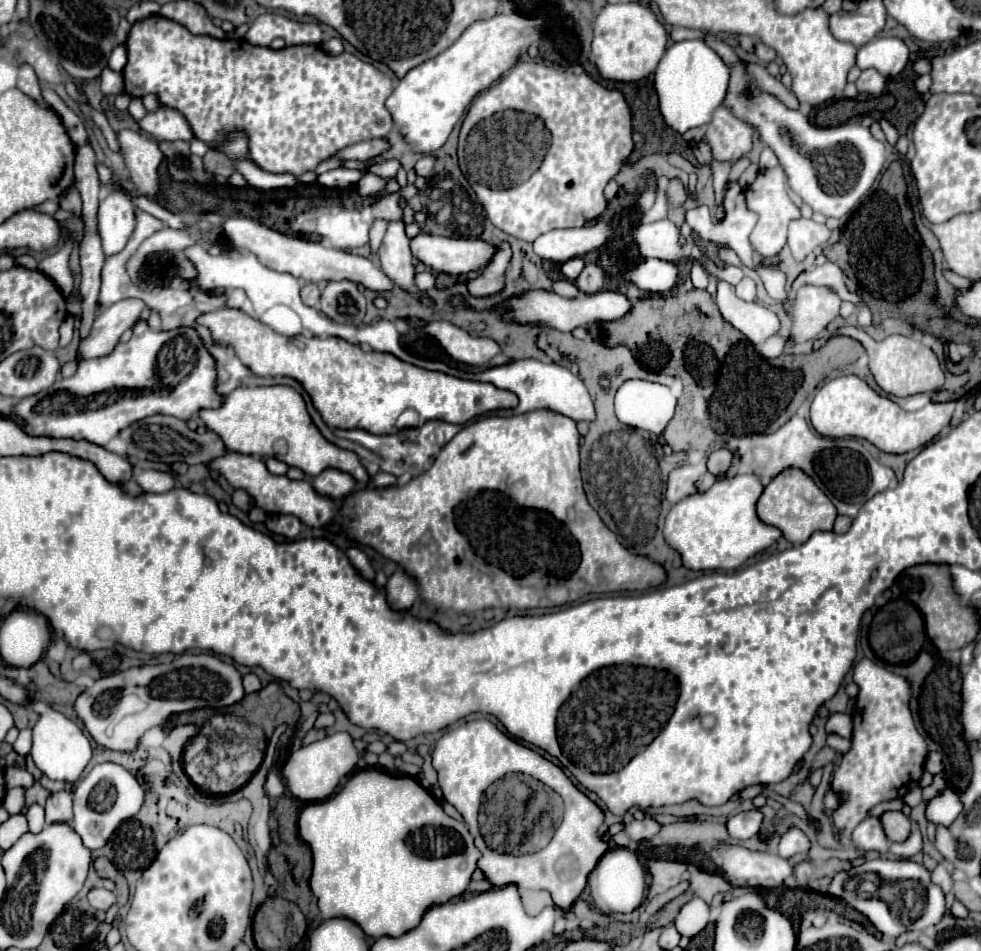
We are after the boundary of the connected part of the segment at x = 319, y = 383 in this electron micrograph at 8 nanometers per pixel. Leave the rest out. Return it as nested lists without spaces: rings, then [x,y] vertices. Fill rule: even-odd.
[[[235,292],[236,300],[226,300],[230,308],[199,316],[197,322],[207,326],[217,342],[233,346],[241,362],[249,366],[253,374],[289,376],[299,380],[329,428],[361,428],[371,434],[393,434],[395,420],[405,408],[415,408],[419,412],[421,426],[435,418],[451,424],[467,424],[475,416],[517,406],[517,396],[513,392],[499,390],[493,384],[425,370],[403,362],[393,354],[363,350],[337,336],[325,340],[305,338],[305,332],[308,336],[313,334],[303,326],[301,316],[291,306],[277,304],[263,314],[255,314],[255,306],[245,292]]]

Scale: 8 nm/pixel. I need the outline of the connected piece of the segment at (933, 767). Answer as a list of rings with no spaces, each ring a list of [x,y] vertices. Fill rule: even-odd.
[[[933,752],[933,756],[929,756],[929,758],[927,758],[927,762],[925,762],[925,770],[927,770],[927,772],[931,772],[931,774],[941,772],[941,770],[943,770],[943,766],[945,766],[945,764],[943,764],[943,756],[941,756],[939,752],[937,752],[937,754]]]

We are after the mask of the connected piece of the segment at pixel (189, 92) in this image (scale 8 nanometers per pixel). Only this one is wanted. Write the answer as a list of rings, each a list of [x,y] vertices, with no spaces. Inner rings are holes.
[[[157,14],[135,22],[125,46],[129,54],[129,62],[123,70],[125,94],[131,98],[155,94],[163,106],[185,116],[195,138],[213,148],[223,142],[225,134],[245,132],[249,138],[247,156],[265,172],[303,174],[315,170],[339,150],[363,140],[383,138],[395,128],[385,108],[385,100],[393,92],[391,78],[349,52],[331,56],[319,46],[309,44],[273,50],[253,46],[247,40],[219,40],[205,34],[191,34],[185,26]]]

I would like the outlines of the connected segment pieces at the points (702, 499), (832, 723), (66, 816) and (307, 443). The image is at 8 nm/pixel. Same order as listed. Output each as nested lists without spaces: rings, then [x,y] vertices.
[[[751,474],[719,478],[705,494],[687,496],[671,508],[665,520],[665,530],[663,530],[667,544],[673,546],[681,554],[683,564],[691,570],[735,570],[739,568],[747,558],[769,548],[781,536],[779,528],[763,524],[755,514],[755,502],[761,492],[763,492],[763,484]]]
[[[831,714],[827,720],[827,732],[835,732],[843,738],[851,736],[851,716],[849,714]]]
[[[59,790],[53,792],[47,802],[45,802],[45,818],[47,822],[57,822],[57,820],[65,820],[71,822],[73,818],[73,800],[71,794],[67,790]]]
[[[239,386],[237,390],[233,390],[231,394],[225,396],[225,404],[221,408],[201,410],[199,416],[201,416],[201,420],[205,422],[205,426],[209,430],[213,430],[215,434],[221,436],[227,450],[231,450],[231,452],[263,456],[263,458],[277,456],[277,460],[285,462],[287,466],[295,466],[295,468],[303,470],[307,476],[319,476],[325,468],[337,468],[337,470],[349,472],[361,484],[369,482],[369,476],[367,476],[365,468],[361,466],[357,454],[349,452],[349,450],[343,450],[343,448],[337,448],[335,444],[331,444],[323,438],[323,434],[313,424],[309,412],[307,412],[307,404],[305,404],[303,396],[291,386],[253,386],[253,388]]]

